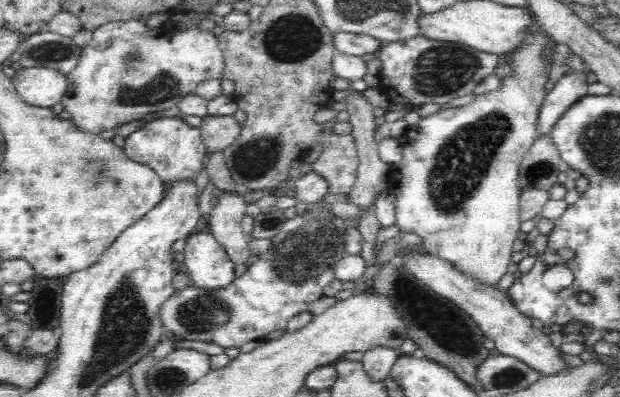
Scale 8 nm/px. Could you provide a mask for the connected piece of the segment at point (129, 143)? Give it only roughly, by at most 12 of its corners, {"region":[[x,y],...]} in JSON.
{"region":[[180,117],[125,138],[130,160],[166,187],[195,180],[208,156],[200,129]]}

